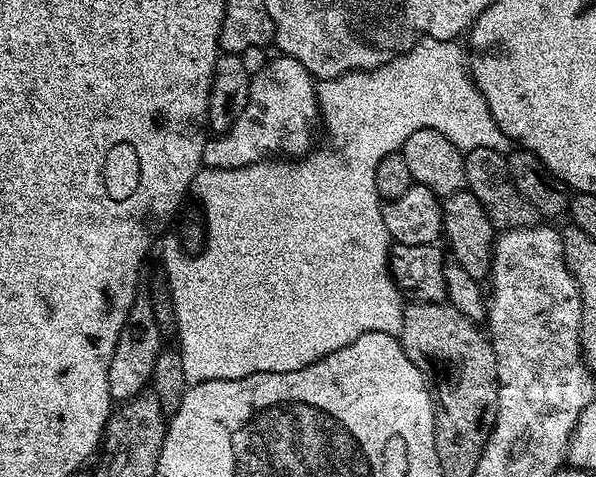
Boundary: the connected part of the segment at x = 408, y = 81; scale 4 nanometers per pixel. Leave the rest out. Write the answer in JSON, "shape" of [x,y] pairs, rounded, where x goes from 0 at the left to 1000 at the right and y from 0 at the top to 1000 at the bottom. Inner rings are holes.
{"shape":[[[703,80],[695,96],[686,99],[680,111],[668,117],[666,124],[653,124],[644,136],[638,136],[629,149],[587,149],[581,157],[572,157],[562,166],[544,166],[532,176],[534,193],[534,239],[537,243],[539,264],[547,266],[547,283],[554,294],[542,308],[529,306],[518,321],[495,331],[492,338],[482,338],[478,331],[455,329],[443,333],[436,342],[424,342],[414,350],[398,350],[396,354],[341,354],[334,358],[332,369],[326,373],[322,409],[332,415],[332,426],[339,432],[337,457],[342,461],[342,507],[331,530],[314,530],[310,524],[299,522],[292,528],[292,518],[285,509],[279,509],[272,518],[272,560],[275,583],[285,621],[289,623],[289,639],[295,656],[295,681],[299,683],[299,700],[295,704],[297,734],[305,746],[305,771],[309,774],[309,790],[314,805],[341,803],[342,799],[376,799],[378,795],[401,795],[403,790],[416,790],[423,782],[490,782],[490,774],[510,774],[510,765],[523,765],[530,757],[537,757],[544,748],[550,748],[550,740],[564,740],[570,732],[577,732],[577,723],[591,723],[591,715],[597,715],[597,706],[604,706],[611,698],[651,698],[653,702],[666,702],[668,692],[674,686],[674,654],[678,650],[676,612],[654,579],[654,520],[658,503],[651,480],[644,480],[644,455],[641,453],[641,426],[636,419],[631,396],[628,394],[628,373],[631,371],[631,346],[638,346],[638,338],[646,325],[654,325],[661,317],[673,317],[678,296],[685,296],[685,287],[691,287],[691,279],[698,279],[698,270],[732,270],[732,279],[745,279],[745,287],[752,287],[752,296],[758,296],[758,304],[765,304],[777,321],[792,312],[832,312],[832,321],[849,325],[857,314],[859,302],[856,289],[846,279],[846,270],[839,270],[832,262],[832,254],[826,245],[826,237],[819,229],[819,220],[812,212],[812,203],[805,195],[805,187],[795,176],[795,168],[789,161],[789,143],[785,138],[784,117],[779,113],[779,99],[773,88],[760,82],[718,82]]]}

